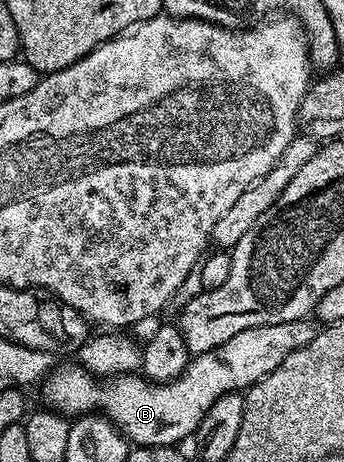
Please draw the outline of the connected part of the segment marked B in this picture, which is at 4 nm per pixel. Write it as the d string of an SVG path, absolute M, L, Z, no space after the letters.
M309 319L294 320L290 324L269 324L240 330L240 334L228 338L224 346L197 353L182 375L174 380L155 382L141 374L114 374L109 378L99 378L73 362L51 371L41 388L50 403L47 405L67 418L101 414L118 427L131 445L174 446L179 443L177 440L197 433L204 414L208 414L208 406L212 406L216 398L225 392L242 392L250 388L260 378L276 370L288 354L312 342L316 328L310 323Z

